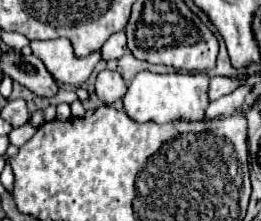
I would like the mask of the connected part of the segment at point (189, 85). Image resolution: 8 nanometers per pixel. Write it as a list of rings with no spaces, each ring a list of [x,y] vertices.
[[[140,72],[132,80],[132,84],[128,86],[128,92],[122,98],[124,110],[136,122],[156,122],[156,124],[166,124],[172,120],[198,122],[198,120],[204,120],[206,108],[210,104],[208,84],[210,84],[210,78],[204,72],[198,72],[198,74]]]

